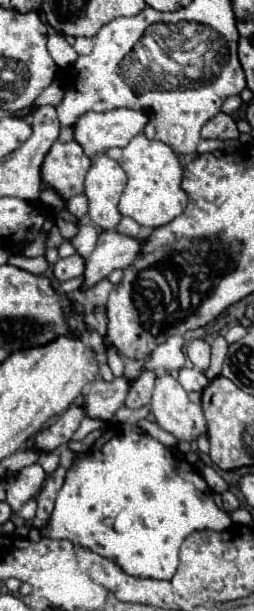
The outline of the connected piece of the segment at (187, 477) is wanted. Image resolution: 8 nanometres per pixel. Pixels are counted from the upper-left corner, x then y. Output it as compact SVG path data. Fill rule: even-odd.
M111 429L93 445L89 453L75 459L75 465L69 469L65 485L57 495L53 515L49 523L41 527L41 535L51 539L67 539L75 547L83 547L113 559L129 575L171 579L177 571L179 547L189 533L203 529L223 531L227 527L231 527L231 517L215 505L213 491L193 465L183 459L175 459L173 453L169 453L157 439L149 435ZM123 509L133 511L139 517L139 523L135 523L127 533L117 533L113 529L113 521Z

